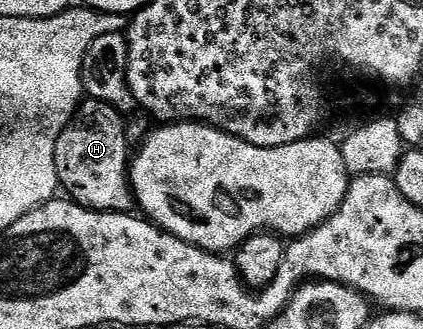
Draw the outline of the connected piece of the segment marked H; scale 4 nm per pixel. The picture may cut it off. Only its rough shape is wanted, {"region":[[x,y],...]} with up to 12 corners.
{"region":[[87,97],[57,137],[71,202],[130,212],[124,118]]}

